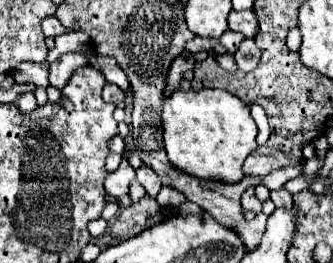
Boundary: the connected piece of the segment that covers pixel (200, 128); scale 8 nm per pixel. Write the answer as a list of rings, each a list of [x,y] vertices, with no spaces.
[[[177,89],[165,99],[161,119],[165,151],[173,167],[205,181],[241,181],[241,165],[257,149],[257,125],[247,103],[223,89],[203,89],[197,93]]]

